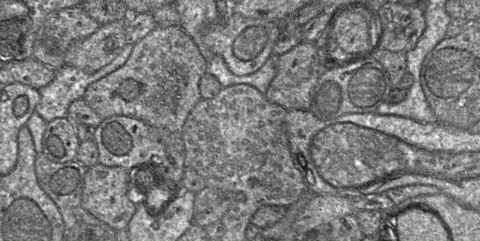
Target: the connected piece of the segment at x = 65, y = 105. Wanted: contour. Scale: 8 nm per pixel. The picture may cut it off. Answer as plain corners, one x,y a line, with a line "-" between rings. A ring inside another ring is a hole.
126,44
111,63
94,73
86,73
72,66
57,69
54,80
38,89
41,101
36,106
35,112
46,123
57,118
67,118
70,104
75,100
83,99
89,85
123,66
128,60
133,46
134,44

